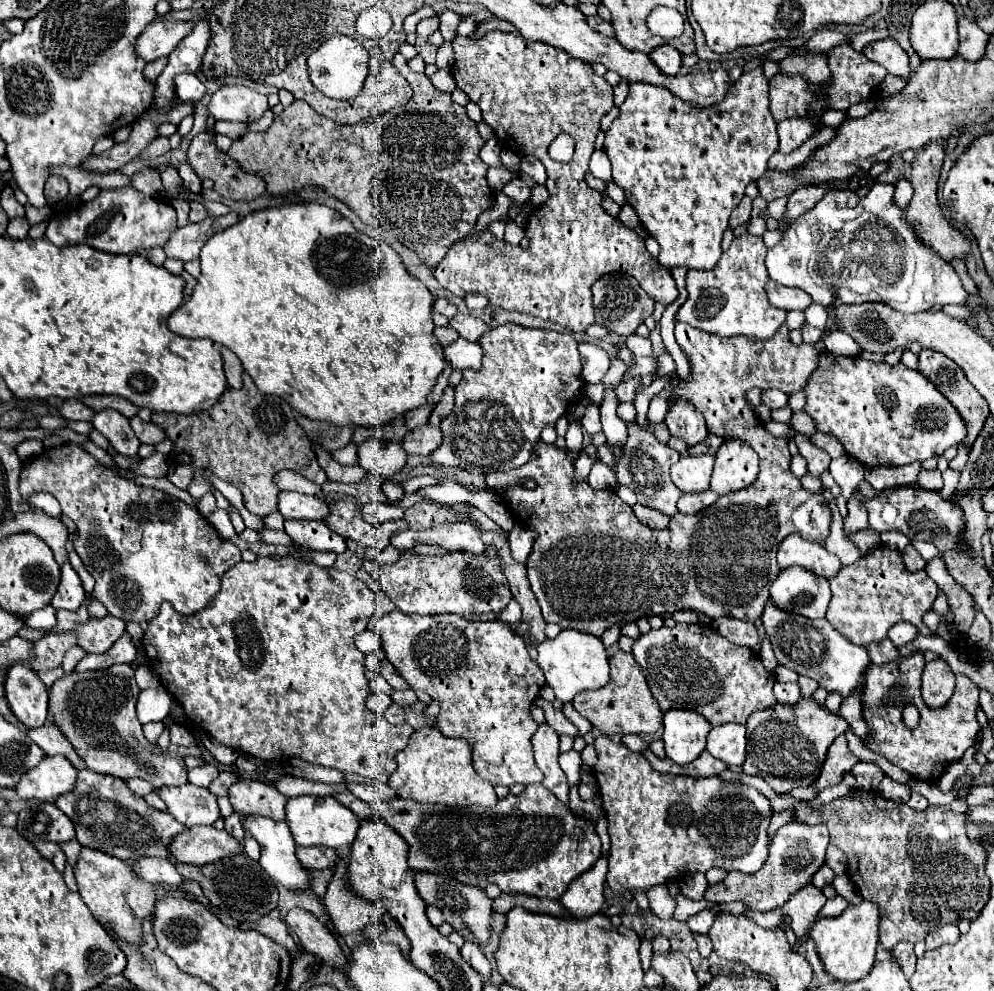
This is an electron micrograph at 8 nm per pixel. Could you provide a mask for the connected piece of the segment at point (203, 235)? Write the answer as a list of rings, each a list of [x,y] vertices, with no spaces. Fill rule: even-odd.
[[[223,215],[223,217],[205,219],[201,223],[191,223],[187,227],[179,227],[179,231],[175,231],[171,241],[163,245],[163,251],[167,257],[173,257],[173,259],[195,261],[199,259],[199,249],[211,235],[231,227],[237,221],[239,221],[239,215]]]

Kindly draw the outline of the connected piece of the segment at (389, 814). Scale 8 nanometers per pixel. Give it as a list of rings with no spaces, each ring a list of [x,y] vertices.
[[[527,785],[523,793],[499,799],[493,809],[447,807],[431,803],[421,805],[417,801],[405,801],[401,797],[373,803],[371,807],[409,843],[411,871],[447,875],[479,889],[495,883],[503,893],[529,893],[535,897],[559,899],[565,893],[567,885],[601,857],[601,841],[595,831],[595,823],[573,815],[571,809],[543,785]]]

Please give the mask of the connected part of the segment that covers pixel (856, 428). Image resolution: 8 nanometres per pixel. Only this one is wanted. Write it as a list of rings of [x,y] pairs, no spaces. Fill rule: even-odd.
[[[821,353],[819,367],[813,371],[805,387],[807,405],[805,411],[817,421],[817,429],[835,435],[847,455],[859,459],[865,467],[875,465],[907,465],[911,461],[925,461],[933,455],[941,455],[947,447],[959,445],[967,437],[967,425],[949,399],[919,371],[905,365],[871,363],[859,357],[839,357]]]

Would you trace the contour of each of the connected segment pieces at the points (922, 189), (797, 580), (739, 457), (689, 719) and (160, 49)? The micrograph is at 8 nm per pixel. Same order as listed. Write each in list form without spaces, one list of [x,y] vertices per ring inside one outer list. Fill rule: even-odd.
[[[931,141],[923,151],[917,153],[917,157],[913,161],[913,171],[911,171],[911,183],[915,187],[915,195],[913,195],[913,201],[907,207],[907,223],[925,247],[933,249],[943,261],[953,263],[955,259],[967,257],[971,243],[963,233],[953,229],[949,225],[949,221],[945,221],[945,217],[939,209],[939,203],[937,203],[937,183],[939,183],[939,171],[941,171],[941,165],[943,165],[943,157],[945,157],[943,147],[937,141]]]
[[[787,567],[771,585],[771,599],[777,607],[797,615],[809,619],[825,617],[831,601],[829,581],[803,567]]]
[[[725,441],[715,455],[715,469],[711,477],[711,491],[727,495],[749,487],[759,473],[755,451],[743,441]]]
[[[671,709],[663,715],[663,743],[667,757],[679,765],[691,763],[705,749],[711,725],[695,711]]]
[[[159,19],[147,27],[137,39],[137,53],[147,59],[155,61],[163,55],[169,55],[181,39],[185,39],[193,31],[191,21],[169,21],[169,19]]]

